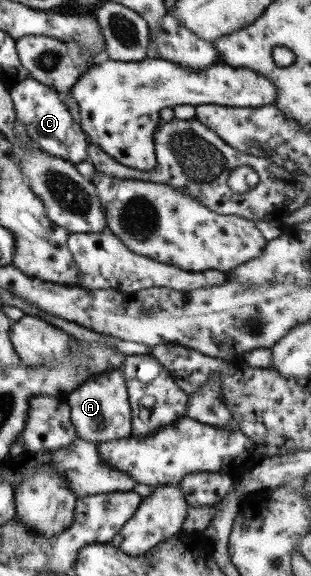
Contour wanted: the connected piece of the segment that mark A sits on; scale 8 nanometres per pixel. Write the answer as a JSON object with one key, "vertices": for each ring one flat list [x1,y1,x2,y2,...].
{"vertices":[[120,367,102,371,95,378,86,379,63,399,69,406,69,419,79,439,97,444,126,438,132,432,131,410]]}

